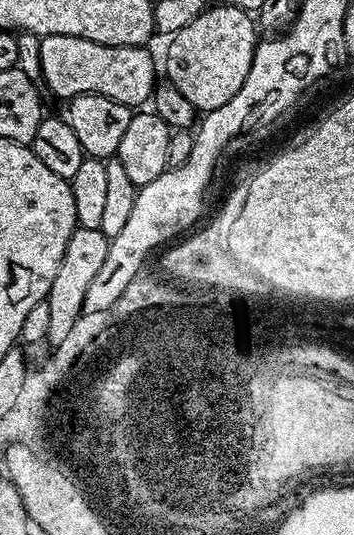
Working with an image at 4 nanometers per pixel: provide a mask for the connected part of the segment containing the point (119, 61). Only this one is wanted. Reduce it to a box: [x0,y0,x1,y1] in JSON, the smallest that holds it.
[39,35,159,109]

